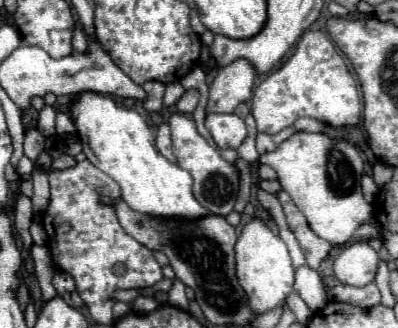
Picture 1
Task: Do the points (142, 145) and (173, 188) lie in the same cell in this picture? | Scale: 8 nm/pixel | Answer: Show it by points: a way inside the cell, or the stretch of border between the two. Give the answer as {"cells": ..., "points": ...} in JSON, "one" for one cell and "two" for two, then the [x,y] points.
{"cells":"one","points":[[157,167]]}

